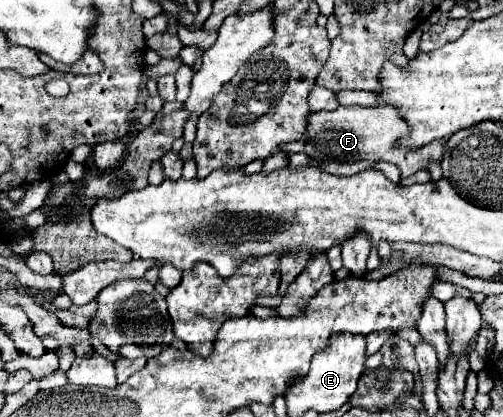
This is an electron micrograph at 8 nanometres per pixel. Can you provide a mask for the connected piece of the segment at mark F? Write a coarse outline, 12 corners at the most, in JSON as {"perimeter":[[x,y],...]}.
{"perimeter":[[395,106],[313,112],[283,152],[323,162],[391,162],[401,176],[443,160],[447,136],[399,142]]}

